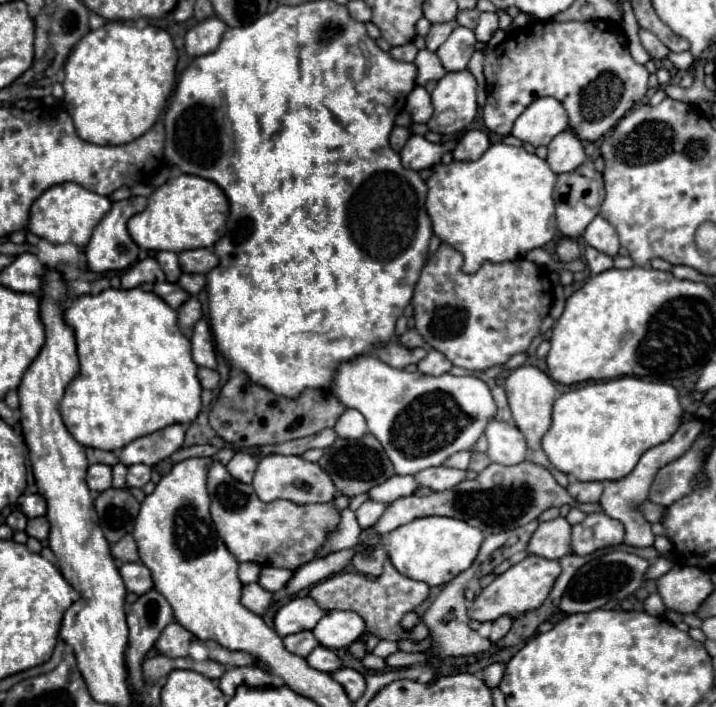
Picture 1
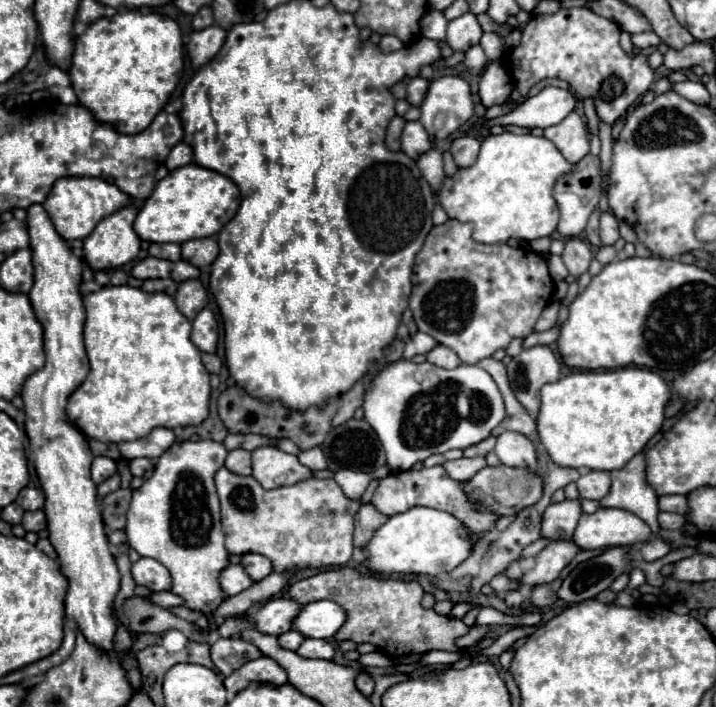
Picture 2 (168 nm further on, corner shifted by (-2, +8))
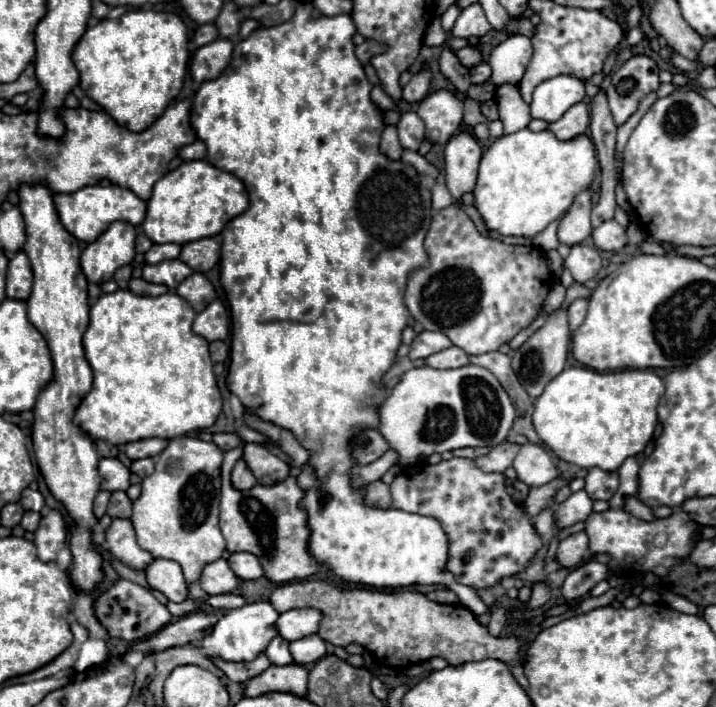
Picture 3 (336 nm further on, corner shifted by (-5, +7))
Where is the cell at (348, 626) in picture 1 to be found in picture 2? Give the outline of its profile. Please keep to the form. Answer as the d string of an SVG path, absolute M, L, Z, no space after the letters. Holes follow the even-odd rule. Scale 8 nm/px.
M314 601L306 603L298 617L294 617L294 631L300 631L304 637L316 639L330 639L344 623L346 615L340 605L332 601Z

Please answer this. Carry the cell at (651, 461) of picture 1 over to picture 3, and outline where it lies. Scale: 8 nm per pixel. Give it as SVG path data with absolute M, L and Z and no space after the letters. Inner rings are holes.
M627 458L623 462L623 466L617 470L617 474L619 474L619 490L609 500L611 508L621 508L625 504L625 498L637 494L637 488L639 488L639 464L637 464L637 460Z

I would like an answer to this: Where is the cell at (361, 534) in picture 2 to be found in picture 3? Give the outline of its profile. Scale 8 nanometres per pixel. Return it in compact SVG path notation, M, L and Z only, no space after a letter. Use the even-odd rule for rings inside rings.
M381 480L373 482L367 486L367 494L365 494L365 506L373 506L373 508L389 508L391 506L391 496L389 496L389 486L383 484Z

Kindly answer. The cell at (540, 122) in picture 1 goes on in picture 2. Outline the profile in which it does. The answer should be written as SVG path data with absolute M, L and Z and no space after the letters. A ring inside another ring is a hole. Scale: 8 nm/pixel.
M544 87L538 95L524 101L516 111L488 120L484 126L490 129L494 125L520 125L520 127L540 127L546 129L550 125L560 123L568 113L576 107L576 97L560 87Z

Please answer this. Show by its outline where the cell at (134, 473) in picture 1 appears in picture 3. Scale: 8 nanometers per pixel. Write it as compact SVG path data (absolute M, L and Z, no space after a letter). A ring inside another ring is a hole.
M143 458L143 460L135 460L135 462L131 464L131 472L135 472L135 474L137 474L139 478L145 478L145 476L153 474L153 466L155 466L153 458Z

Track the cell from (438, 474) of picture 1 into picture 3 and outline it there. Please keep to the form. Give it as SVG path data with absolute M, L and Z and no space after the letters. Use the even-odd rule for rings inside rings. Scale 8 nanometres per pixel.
M505 442L505 444L495 446L489 454L475 458L473 462L475 462L475 466L481 468L483 472L505 472L505 468L511 466L515 454L517 454L517 444Z

